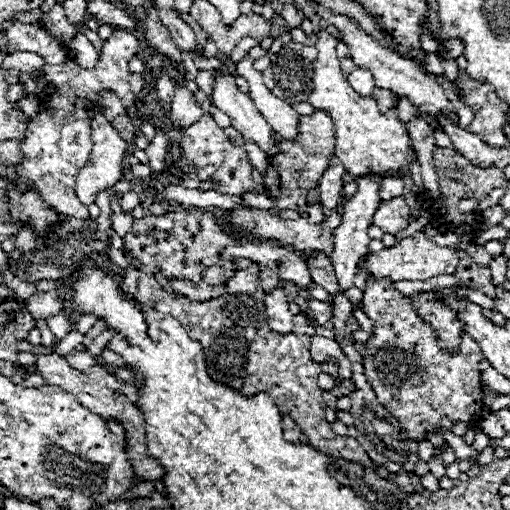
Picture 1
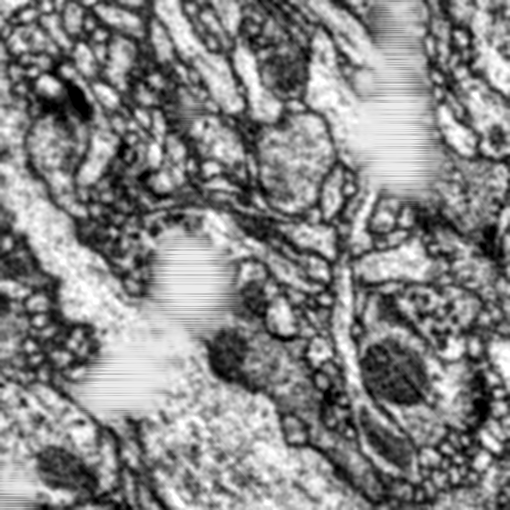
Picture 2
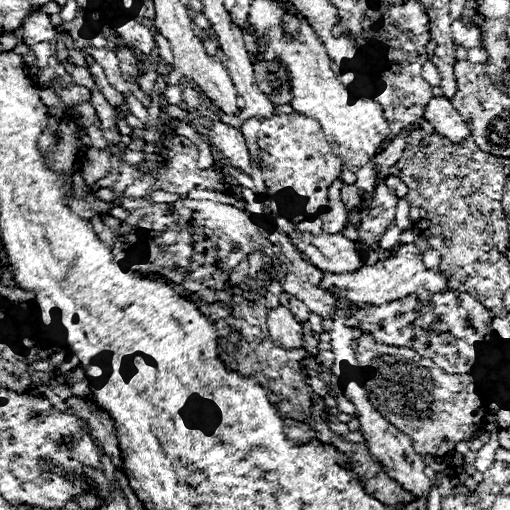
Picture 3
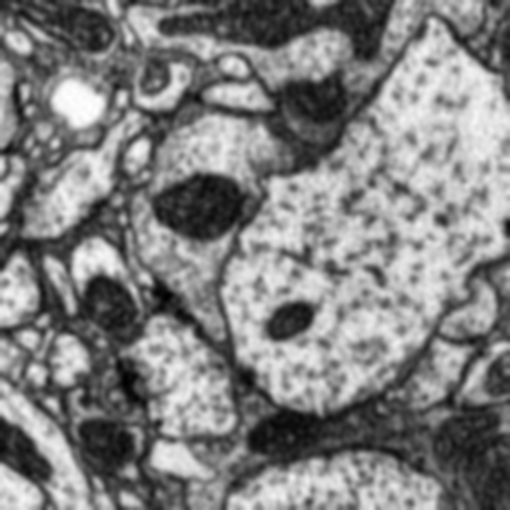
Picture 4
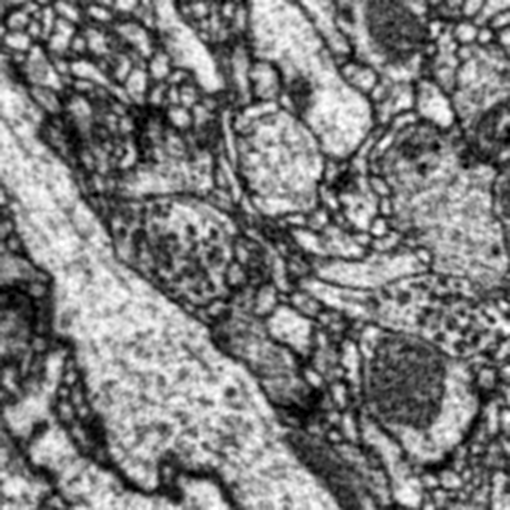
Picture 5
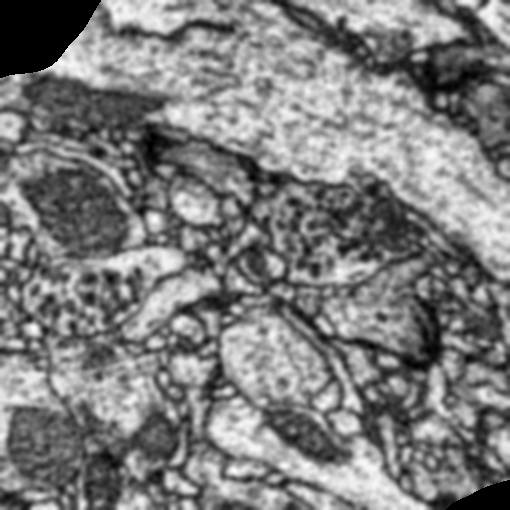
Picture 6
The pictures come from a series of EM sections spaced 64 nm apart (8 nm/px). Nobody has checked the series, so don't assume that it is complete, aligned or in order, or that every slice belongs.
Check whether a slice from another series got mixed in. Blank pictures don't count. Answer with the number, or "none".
4

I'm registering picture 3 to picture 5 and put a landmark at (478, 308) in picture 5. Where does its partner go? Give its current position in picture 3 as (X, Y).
(473, 328)

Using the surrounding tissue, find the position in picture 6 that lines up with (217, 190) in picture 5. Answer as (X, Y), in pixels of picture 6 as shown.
(314, 305)

